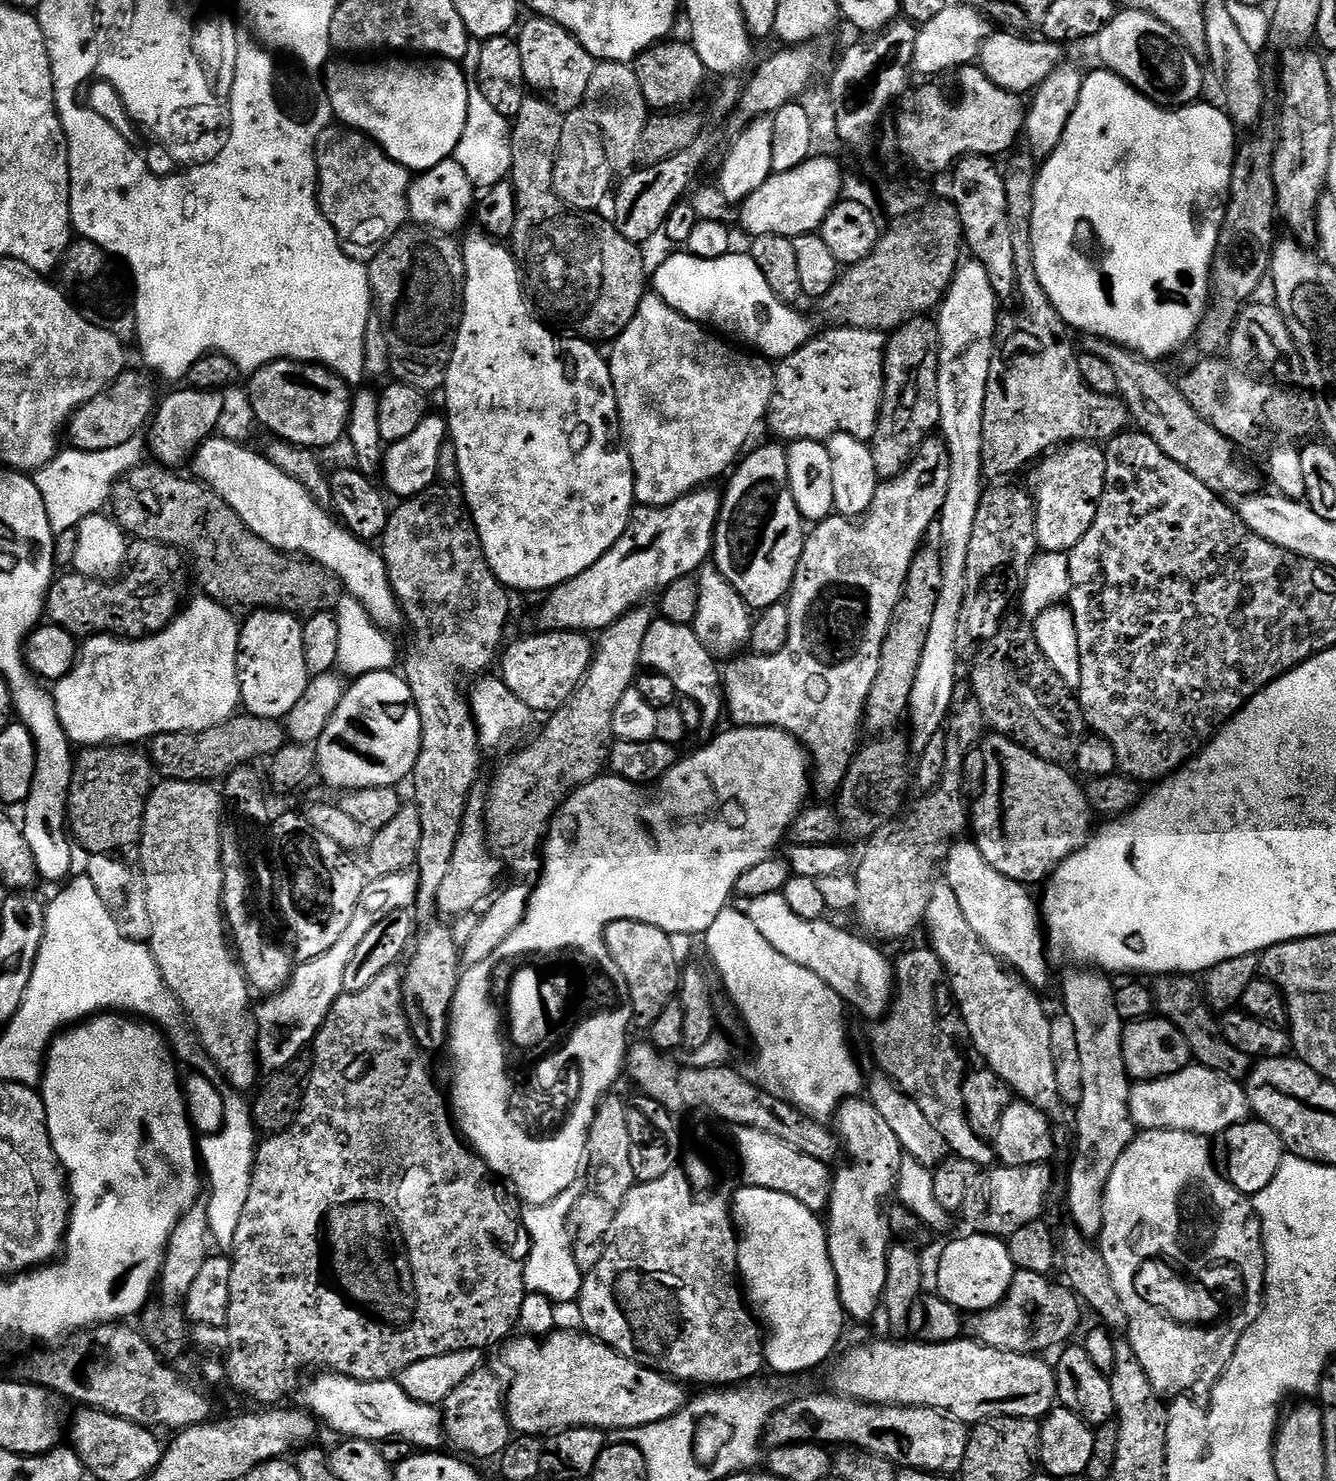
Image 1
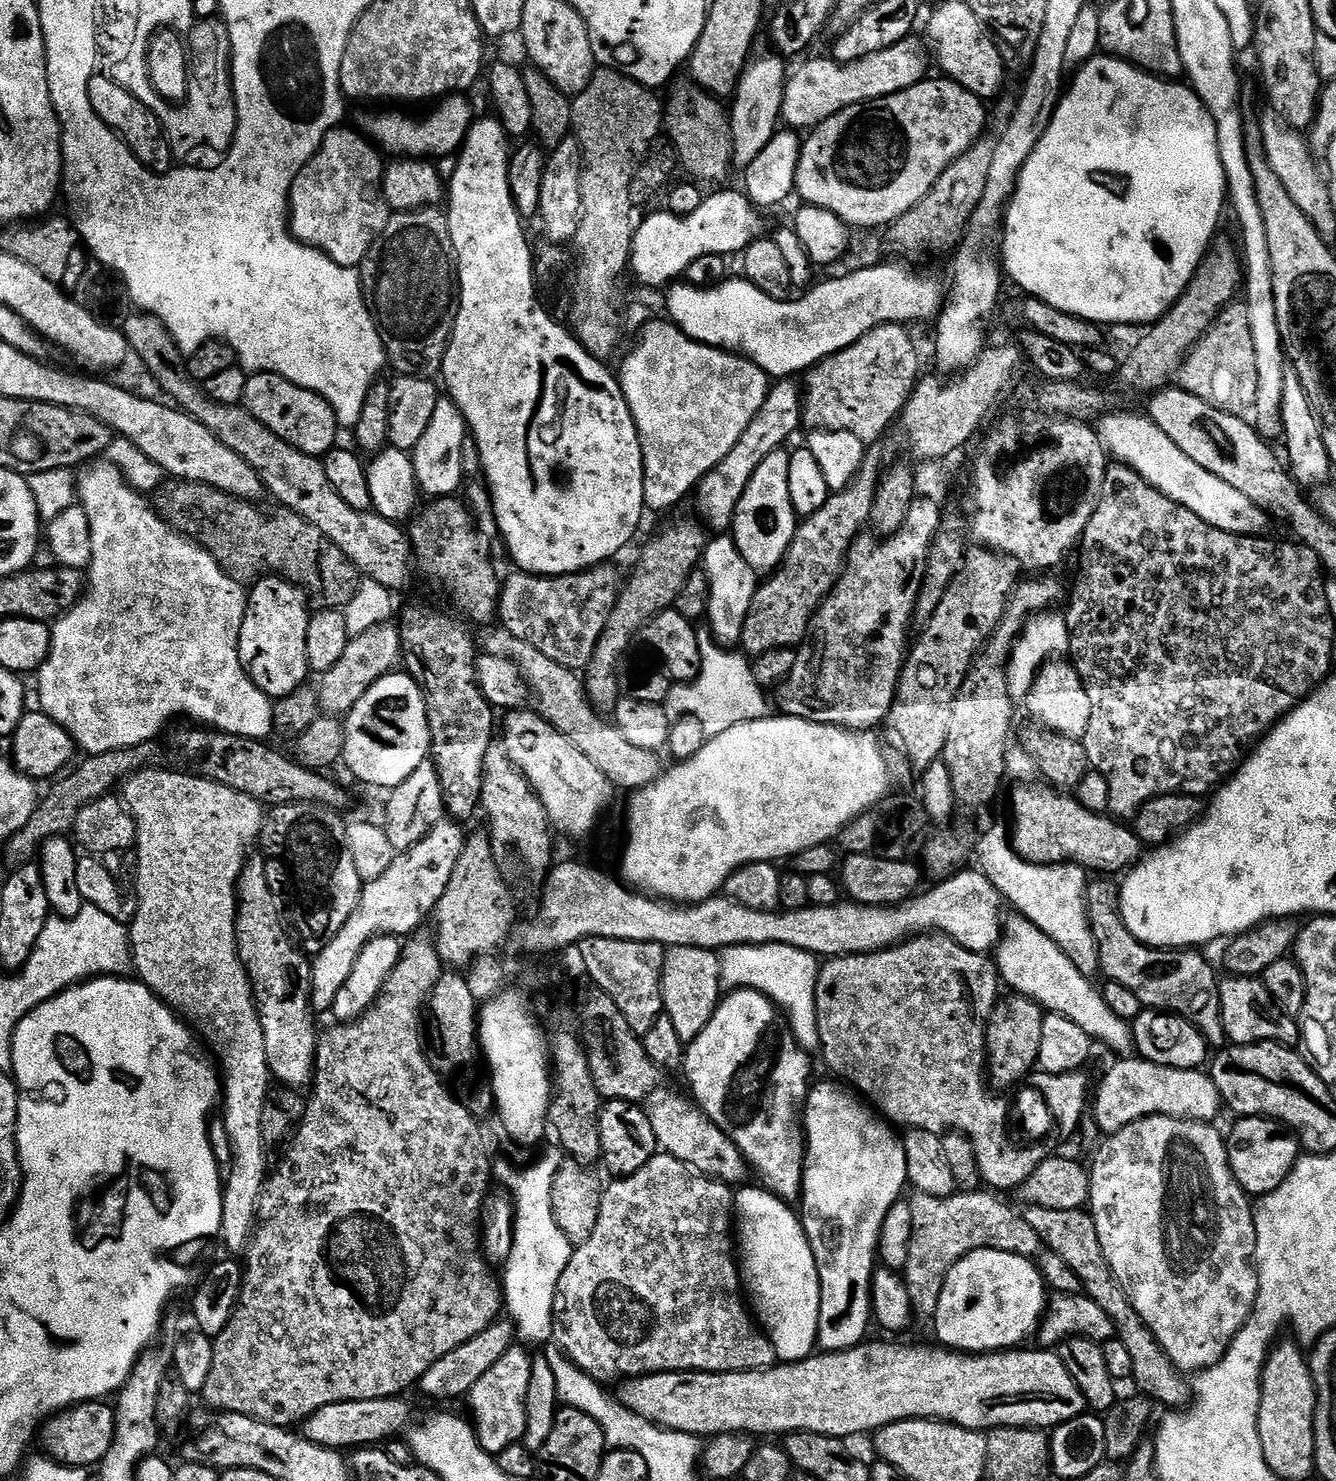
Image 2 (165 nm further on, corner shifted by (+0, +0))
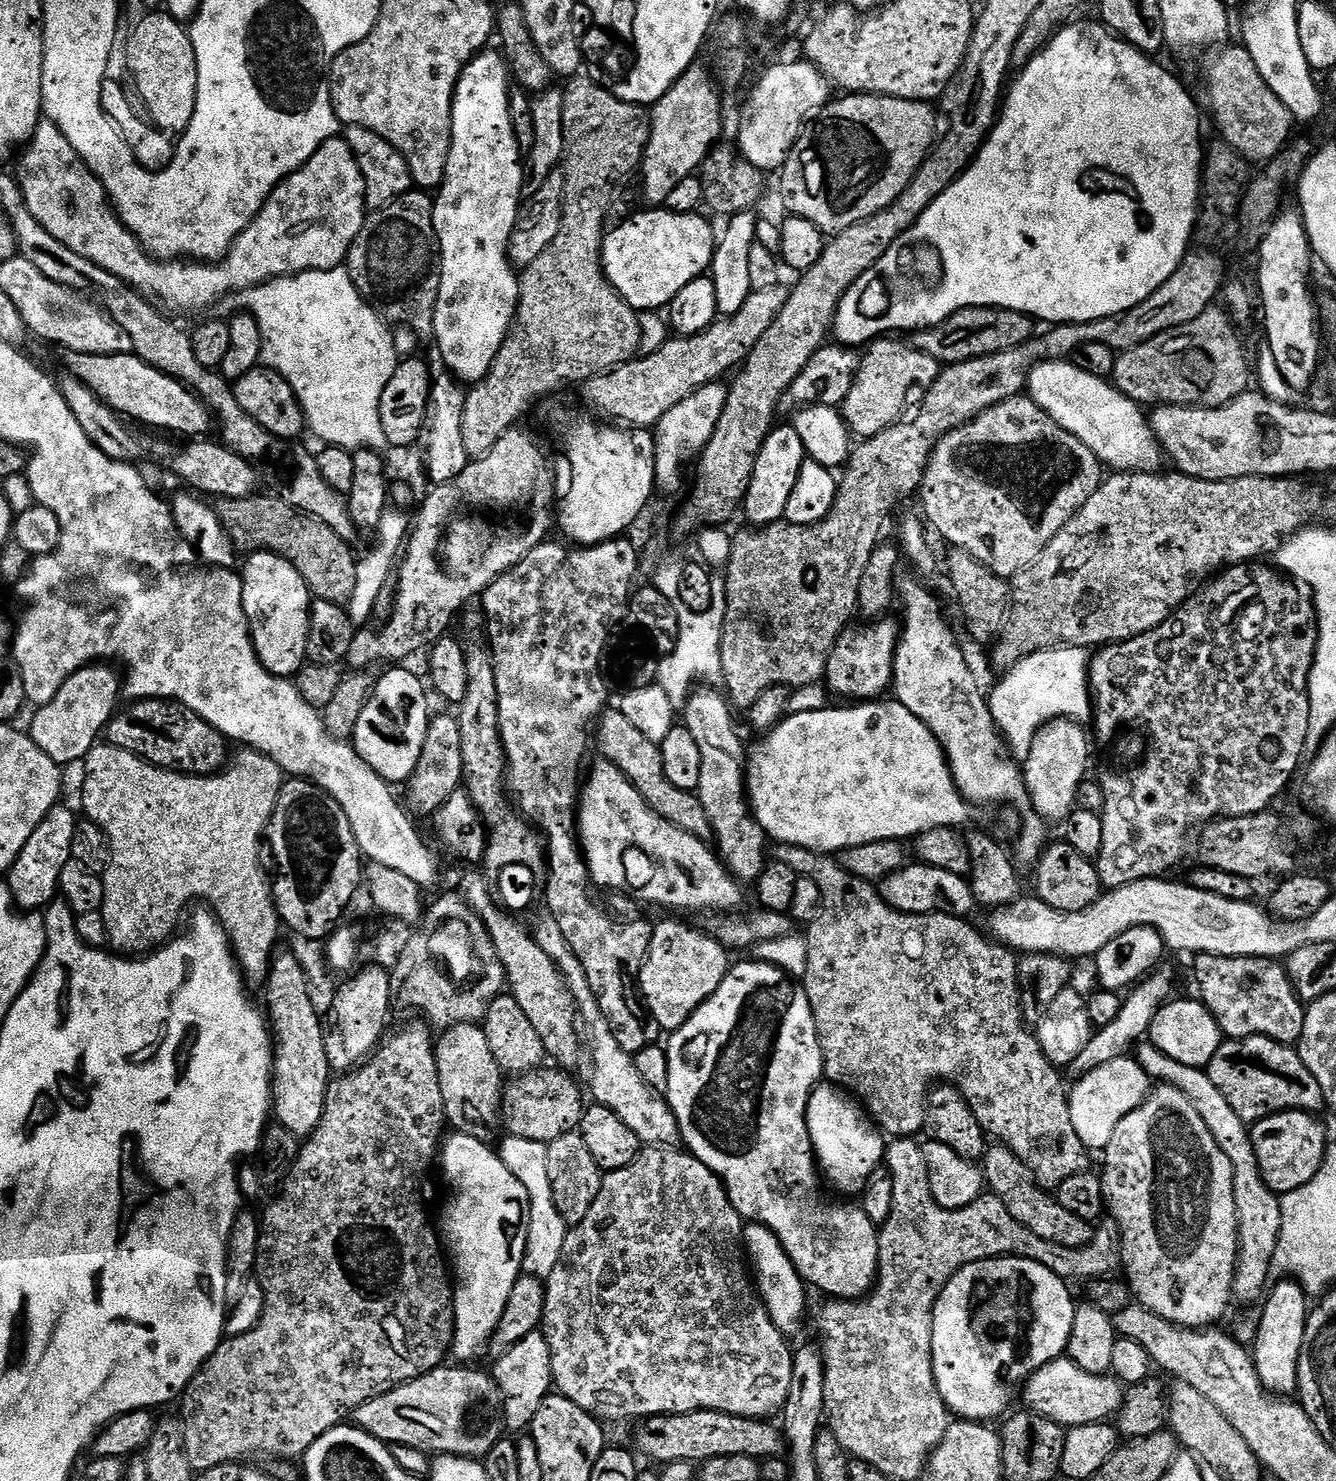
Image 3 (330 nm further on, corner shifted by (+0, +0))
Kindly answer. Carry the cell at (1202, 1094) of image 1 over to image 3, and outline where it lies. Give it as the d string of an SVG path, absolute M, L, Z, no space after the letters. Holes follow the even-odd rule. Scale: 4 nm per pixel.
M1128 1056L1111 1060L1084 1073L1075 1083L1073 1088L1071 1085L1068 1098L1070 1122L1074 1122L1078 1138L1082 1138L1082 1142L1090 1150L1107 1148L1110 1138L1114 1138L1118 1122L1122 1122L1126 1114L1144 1103L1150 1091L1150 1077L1144 1073L1137 1060Z

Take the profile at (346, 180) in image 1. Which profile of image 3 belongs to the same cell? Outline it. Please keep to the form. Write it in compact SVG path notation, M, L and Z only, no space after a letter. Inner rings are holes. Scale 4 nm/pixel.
M41 119L36 133L23 145L19 156L20 161L16 164L14 175L30 214L34 214L34 218L46 231L54 234L58 242L70 246L74 254L90 258L90 262L122 278L137 292L151 294L153 297L156 295L157 301L165 300L176 308L208 308L225 294L256 288L278 276L296 276L300 272L325 272L331 268L339 268L347 261L350 246L354 238L358 238L366 219L362 170L358 170L358 162L347 139L337 138L325 142L302 167L291 172L273 188L262 210L248 223L246 230L242 230L242 234L236 237L224 259L215 262L193 262L188 258L167 260L145 252L140 239L120 221L116 209L108 199L108 191L90 170L90 166L86 166L78 150L74 150L70 142L66 142L66 134L58 130L56 121Z

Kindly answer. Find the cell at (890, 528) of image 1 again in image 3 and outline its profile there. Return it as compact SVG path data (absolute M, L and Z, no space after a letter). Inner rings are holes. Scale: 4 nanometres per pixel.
M876 618L865 628L849 627L840 633L828 656L823 683L833 697L845 696L848 702L872 702L883 697L893 687L892 671L896 657L898 624L889 618ZM884 692L884 693L883 693Z

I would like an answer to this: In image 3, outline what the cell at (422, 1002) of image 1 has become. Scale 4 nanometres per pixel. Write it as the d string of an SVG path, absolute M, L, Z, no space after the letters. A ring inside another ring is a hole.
M475 1023L456 1024L453 1028L445 1028L439 1033L434 1047L438 1066L438 1086L442 1086L442 1102L447 1123L455 1131L464 1132L468 1136L478 1138L483 1144L491 1145L492 1139L502 1132L502 1093L506 1076L501 1071L498 1062L495 1061L483 1027Z

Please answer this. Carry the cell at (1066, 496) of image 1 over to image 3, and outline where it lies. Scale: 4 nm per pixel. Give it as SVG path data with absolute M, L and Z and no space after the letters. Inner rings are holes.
M1021 394L990 406L990 410L978 414L973 420L966 421L961 428L950 430L950 434L942 437L936 443L936 448L932 451L932 456L924 468L924 480L920 483L918 497L920 496L921 502L924 503L925 513L923 512L923 515L926 517L927 523L931 525L934 532L934 527L936 527L937 534L948 543L948 546L960 548L966 554L978 558L978 562L985 564L994 574L1011 578L1029 568L1040 557L1042 550L1046 550L1046 546L1052 541L1054 534L1058 534L1058 530L1062 530L1062 526L1066 526L1066 522L1070 522L1070 518L1074 518L1074 514L1078 514L1078 510L1082 510L1082 506L1086 506L1086 498L1090 498L1090 494L1094 494L1094 490L1098 490L1102 479L1100 471L1102 471L1100 460L1086 445L1078 442L1078 438L1074 438L1074 434L1070 434L1062 426L1058 426L1058 422L1054 422L1048 417L1034 403L1031 396Z

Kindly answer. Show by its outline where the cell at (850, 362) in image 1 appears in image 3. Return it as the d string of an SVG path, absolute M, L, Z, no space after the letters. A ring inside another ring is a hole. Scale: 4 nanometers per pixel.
M877 338L867 345L866 351L860 356L860 365L856 371L854 382L850 386L850 394L846 394L842 405L843 421L853 433L860 438L877 436L882 430L886 430L891 424L897 423L904 412L904 403L908 400L912 388L933 384L938 378L942 367L939 360L935 360L930 354L919 352L911 343L899 344L896 338Z

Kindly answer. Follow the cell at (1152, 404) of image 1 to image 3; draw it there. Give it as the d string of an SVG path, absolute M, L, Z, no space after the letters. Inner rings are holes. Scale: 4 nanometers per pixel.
M963 308L932 328L911 333L910 343L919 352L930 354L941 365L947 366L1022 346L1033 339L1032 327L1032 317L1024 312L1015 312L1009 308Z

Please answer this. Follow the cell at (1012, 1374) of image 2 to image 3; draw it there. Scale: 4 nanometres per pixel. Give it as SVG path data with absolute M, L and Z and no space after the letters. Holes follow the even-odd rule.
M1061 1358L1052 1360L1046 1366L1029 1376L1022 1385L1023 1407L1029 1412L1058 1422L1065 1429L1087 1424L1099 1424L1115 1417L1124 1401L1124 1388L1115 1376L1086 1374L1073 1360Z

